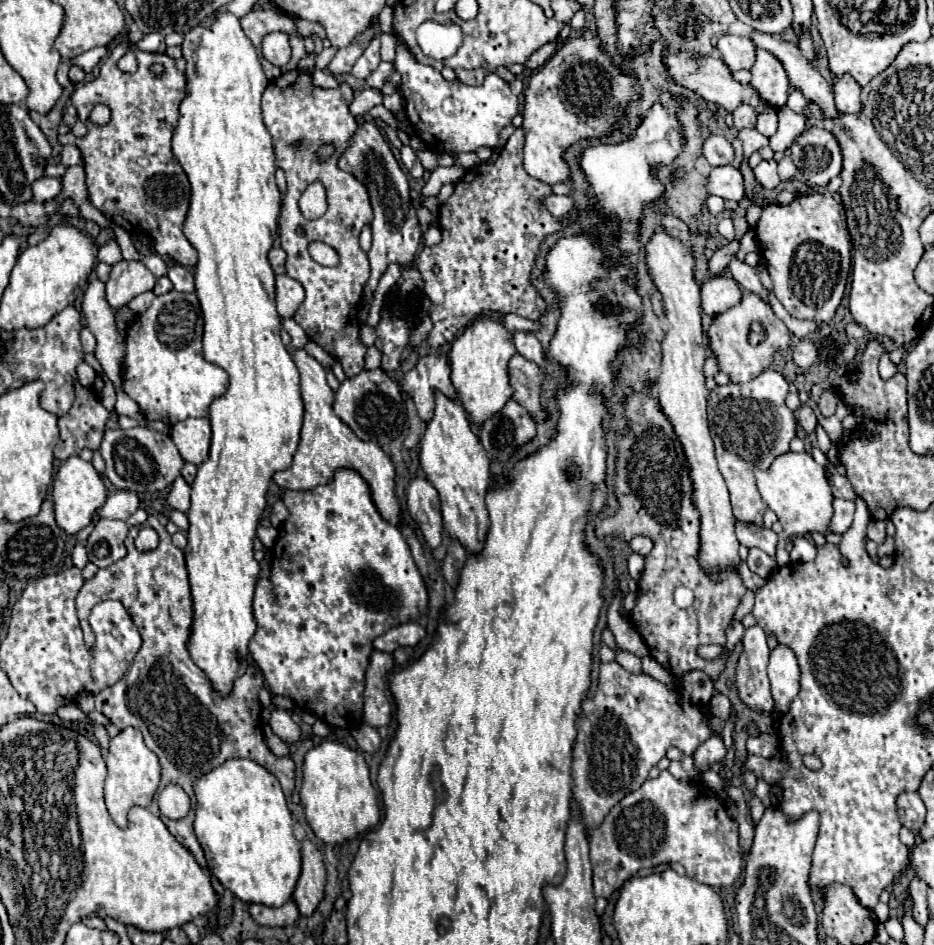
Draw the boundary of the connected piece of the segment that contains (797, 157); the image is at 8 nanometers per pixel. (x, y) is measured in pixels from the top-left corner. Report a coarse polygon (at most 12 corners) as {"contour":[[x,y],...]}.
{"contour":[[822,126],[802,132],[790,146],[808,186],[840,176],[840,144]]}

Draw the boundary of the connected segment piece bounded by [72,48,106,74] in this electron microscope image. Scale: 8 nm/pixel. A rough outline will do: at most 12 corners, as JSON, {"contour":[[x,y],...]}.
{"contour":[[94,48],[76,56],[72,64],[90,74],[100,62],[106,48]]}

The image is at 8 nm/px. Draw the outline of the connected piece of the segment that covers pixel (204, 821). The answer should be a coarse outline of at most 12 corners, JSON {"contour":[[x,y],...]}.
{"contour":[[226,760],[196,782],[210,872],[278,908],[300,842],[276,776]]}

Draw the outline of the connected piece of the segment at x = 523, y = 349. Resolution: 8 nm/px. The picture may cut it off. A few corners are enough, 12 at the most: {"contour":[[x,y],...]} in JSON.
{"contour":[[516,332],[514,344],[526,360],[546,368],[544,348],[532,332]]}

